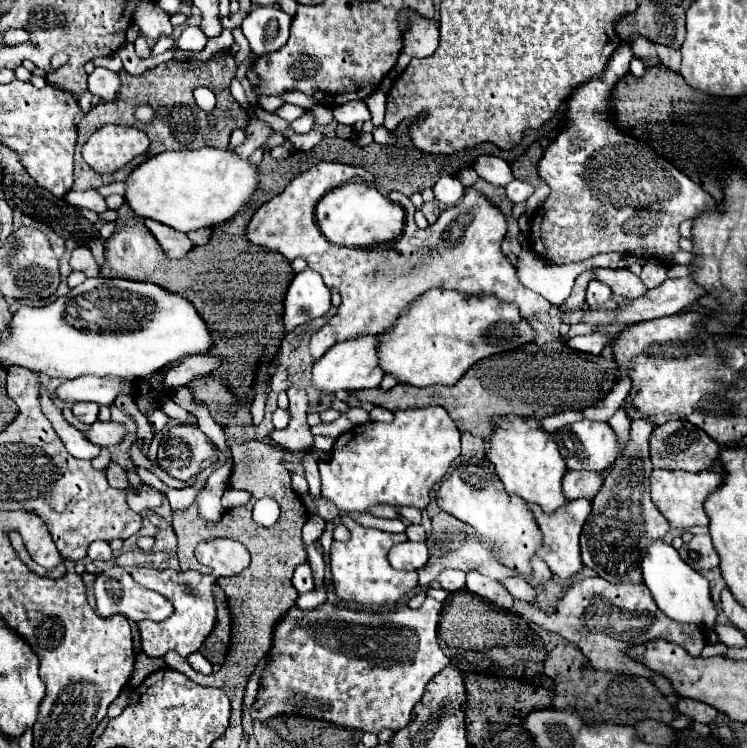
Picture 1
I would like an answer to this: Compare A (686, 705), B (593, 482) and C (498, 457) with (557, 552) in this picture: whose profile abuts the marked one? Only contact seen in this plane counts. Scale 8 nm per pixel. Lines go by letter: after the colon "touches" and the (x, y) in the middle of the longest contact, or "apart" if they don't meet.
A: apart
B: touches (582, 497)
C: touches (545, 511)

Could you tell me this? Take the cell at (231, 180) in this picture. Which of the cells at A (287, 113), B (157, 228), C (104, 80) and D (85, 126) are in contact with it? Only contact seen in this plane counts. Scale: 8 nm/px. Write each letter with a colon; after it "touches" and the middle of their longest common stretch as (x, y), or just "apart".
A: apart
B: touches (166, 224)
C: apart
D: touches (205, 146)

